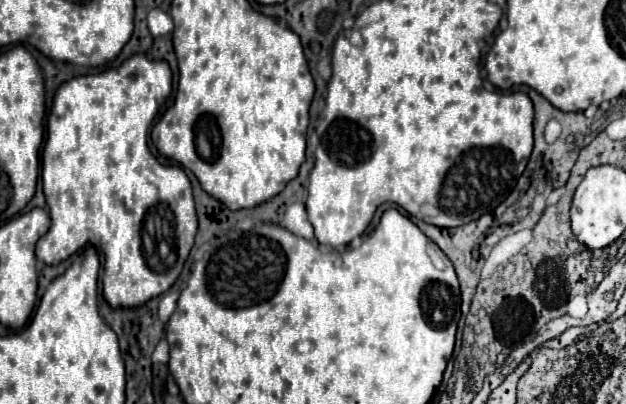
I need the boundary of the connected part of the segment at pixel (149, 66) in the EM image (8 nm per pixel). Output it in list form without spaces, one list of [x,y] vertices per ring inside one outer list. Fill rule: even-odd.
[[[136,54],[120,68],[64,82],[54,96],[54,108],[48,116],[48,140],[42,152],[42,186],[52,226],[48,234],[38,240],[36,258],[54,266],[88,244],[102,248],[102,291],[112,308],[138,308],[170,290],[184,268],[198,230],[188,176],[180,166],[160,164],[148,148],[148,130],[170,92],[170,66]]]

